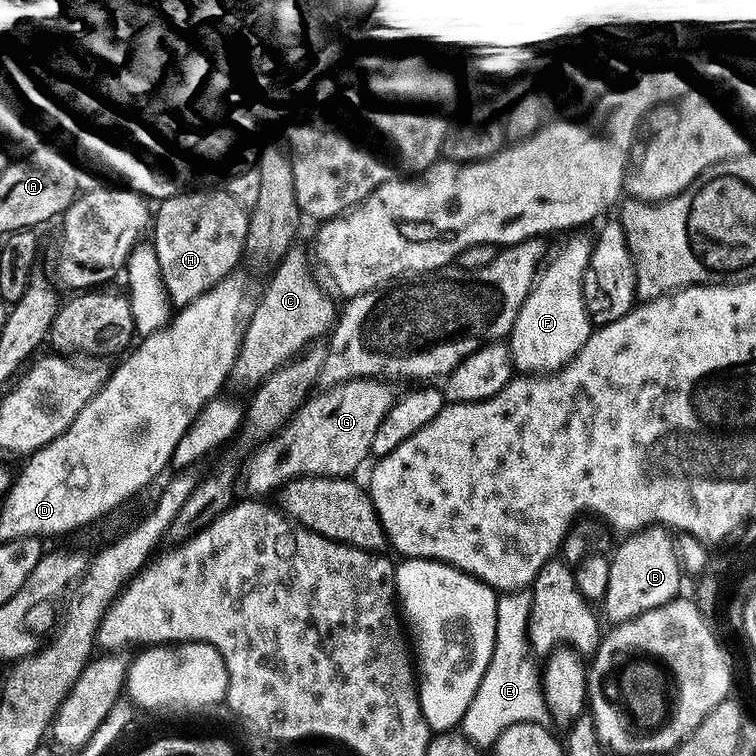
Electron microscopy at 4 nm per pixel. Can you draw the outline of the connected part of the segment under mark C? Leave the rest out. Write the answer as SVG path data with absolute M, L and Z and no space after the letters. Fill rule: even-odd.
M294 246L275 265L273 272L276 273L269 278L268 285L264 288L264 297L257 304L255 301L244 326L240 353L232 367L233 381L252 384L251 386L259 385L261 380L281 368L287 360L299 356L309 344L331 333L338 319L338 304L335 304L337 301L315 279L308 280L308 264L310 268L309 257L307 260L300 246Z

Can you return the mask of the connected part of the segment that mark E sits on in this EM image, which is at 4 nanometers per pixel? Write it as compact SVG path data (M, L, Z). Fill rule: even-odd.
M524 590L501 595L496 601L494 654L490 654L490 666L486 666L486 674L482 674L482 682L478 682L478 690L474 698L470 698L470 706L466 706L466 714L458 725L464 737L481 750L491 749L496 739L515 724L548 726L553 723L544 700L541 673L538 664L536 666L532 661L534 656L528 646L528 611L531 605L532 597Z

